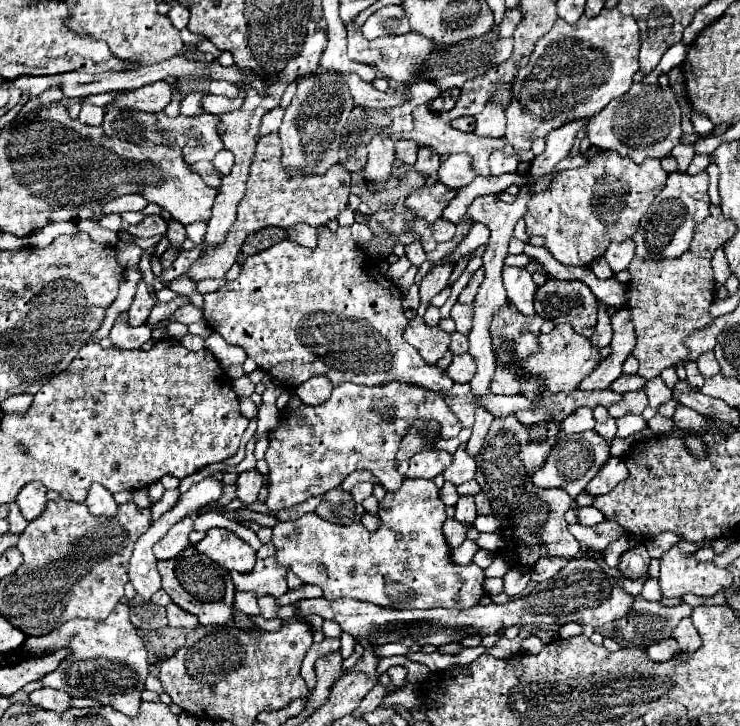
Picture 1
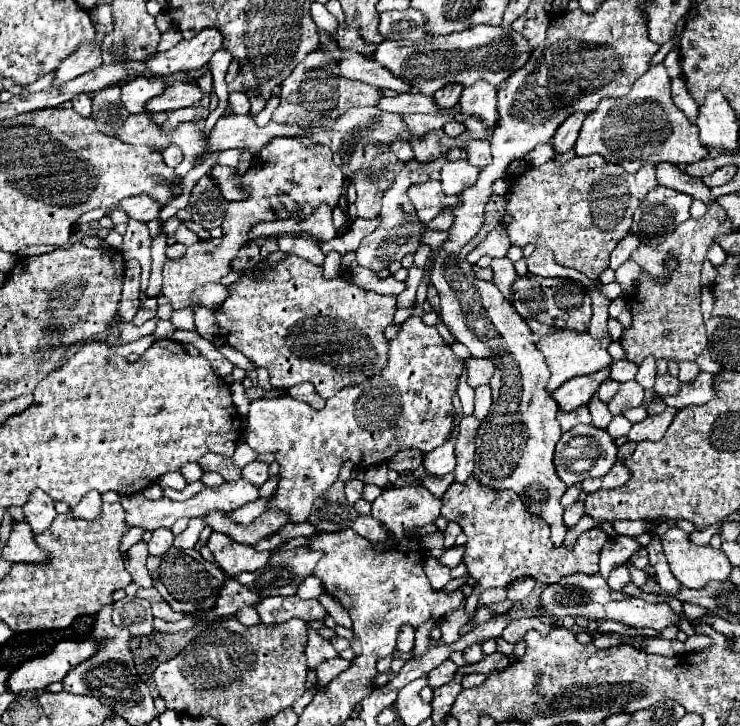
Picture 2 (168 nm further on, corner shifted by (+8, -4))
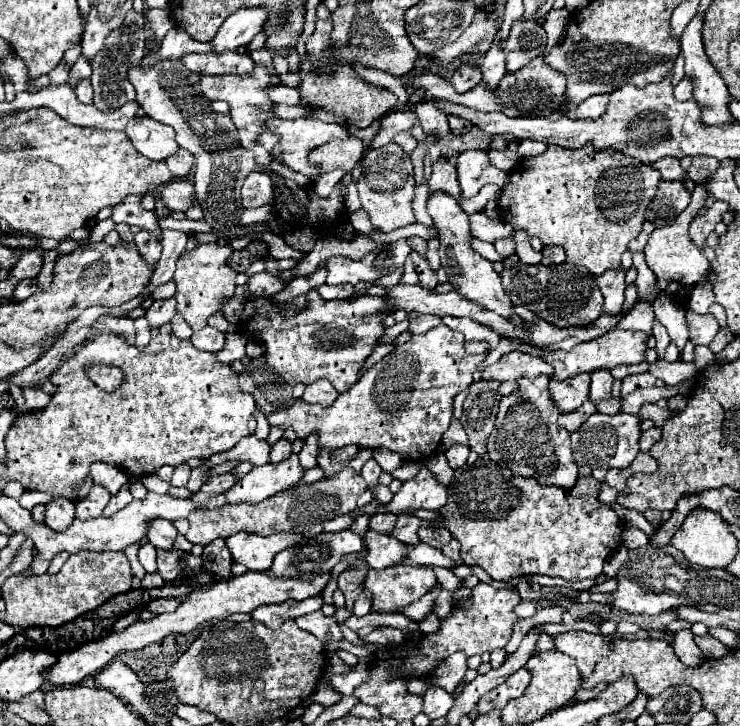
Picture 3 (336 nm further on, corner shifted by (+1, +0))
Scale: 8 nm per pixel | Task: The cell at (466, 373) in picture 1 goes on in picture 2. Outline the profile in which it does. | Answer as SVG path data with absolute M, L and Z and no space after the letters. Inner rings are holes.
M465 359L463 361L467 371L467 383L471 387L489 383L489 375L493 375L493 363L489 359Z

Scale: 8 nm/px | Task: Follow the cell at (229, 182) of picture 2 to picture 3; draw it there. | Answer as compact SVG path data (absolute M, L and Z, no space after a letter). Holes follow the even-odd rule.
M250 173L242 187L242 205L246 209L262 207L272 203L272 181L268 181L266 173Z

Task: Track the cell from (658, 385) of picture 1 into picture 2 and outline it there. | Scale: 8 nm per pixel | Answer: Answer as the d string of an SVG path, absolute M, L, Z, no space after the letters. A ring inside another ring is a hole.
M647 357L641 365L639 365L639 371L635 375L635 381L641 383L645 387L645 391L653 389L655 385L655 359L653 357Z

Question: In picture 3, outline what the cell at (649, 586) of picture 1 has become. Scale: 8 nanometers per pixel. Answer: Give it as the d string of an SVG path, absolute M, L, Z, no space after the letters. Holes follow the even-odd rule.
M678 631L676 637L674 637L674 653L676 657L688 665L688 667L696 667L696 665L702 665L702 661L706 661L706 657L702 655L702 651L698 649L698 645L694 643L694 635L692 631Z

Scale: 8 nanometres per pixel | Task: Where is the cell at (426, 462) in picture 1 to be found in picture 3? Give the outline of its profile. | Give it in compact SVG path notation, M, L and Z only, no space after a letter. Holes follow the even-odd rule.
M452 445L452 447L446 451L446 459L448 459L448 465L450 465L452 469L462 467L462 465L466 463L468 455L470 455L470 447L466 447L466 445Z

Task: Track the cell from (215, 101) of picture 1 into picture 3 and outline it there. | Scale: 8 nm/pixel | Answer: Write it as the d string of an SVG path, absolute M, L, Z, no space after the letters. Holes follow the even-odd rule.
M134 117L126 125L126 135L144 157L154 161L164 161L178 151L172 127L158 123L150 117Z

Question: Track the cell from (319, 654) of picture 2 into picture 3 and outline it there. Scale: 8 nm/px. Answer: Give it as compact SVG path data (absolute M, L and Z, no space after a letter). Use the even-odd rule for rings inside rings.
M314 611L314 613L308 613L308 615L296 617L294 621L296 621L296 625L300 629L310 631L322 643L326 643L328 639L340 639L342 637L342 631L340 631L336 619L334 617L326 617L322 611Z

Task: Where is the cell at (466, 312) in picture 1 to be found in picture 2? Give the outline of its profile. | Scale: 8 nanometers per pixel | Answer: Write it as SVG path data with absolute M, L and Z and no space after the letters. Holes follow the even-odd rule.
M457 255L437 257L431 281L439 291L441 319L449 333L469 347L471 357L491 359L495 367L495 373L489 379L493 405L489 417L475 435L473 477L495 491L509 489L517 493L525 509L551 527L553 545L561 547L567 533L563 507L559 503L565 485L561 485L557 473L553 473L553 449L561 437L559 421L555 417L559 407L545 389L549 369L533 343L533 333L513 305L501 297L501 291L489 281L477 279L473 267L465 259L459 259Z

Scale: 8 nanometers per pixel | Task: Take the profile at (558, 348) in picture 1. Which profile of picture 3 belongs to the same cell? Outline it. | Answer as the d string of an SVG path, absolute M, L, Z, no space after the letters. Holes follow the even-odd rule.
M612 329L612 333L606 333L604 337L598 337L596 341L588 341L588 345L576 345L576 349L570 351L556 351L544 355L544 359L554 367L554 379L570 379L578 373L592 373L592 369L612 369L616 365L630 365L630 363L642 363L644 353L648 349L648 333L640 331L626 331L626 329Z

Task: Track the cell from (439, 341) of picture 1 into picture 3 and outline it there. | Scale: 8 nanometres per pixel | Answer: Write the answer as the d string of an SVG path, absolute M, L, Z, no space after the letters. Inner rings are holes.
M442 323L424 335L412 335L410 341L396 345L396 349L372 365L352 389L338 395L334 405L320 407L298 399L290 409L272 413L268 423L294 429L300 439L318 431L318 445L330 451L346 445L370 449L386 447L402 459L424 461L440 447L442 435L452 421L454 397L474 381L472 375L486 357L486 353L466 353L462 333Z

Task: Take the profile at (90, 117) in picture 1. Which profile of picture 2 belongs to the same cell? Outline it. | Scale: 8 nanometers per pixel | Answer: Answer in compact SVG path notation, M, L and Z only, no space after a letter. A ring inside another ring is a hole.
M77 95L71 99L73 109L81 115L81 117L91 117L91 97L89 95Z

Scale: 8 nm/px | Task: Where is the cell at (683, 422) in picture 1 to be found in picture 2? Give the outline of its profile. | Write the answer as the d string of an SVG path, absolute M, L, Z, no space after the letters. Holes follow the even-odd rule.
M667 407L663 413L659 415L649 415L645 421L635 423L627 435L629 441L633 443L641 443L641 441L659 441L667 427L673 423L673 417L677 415L675 407Z

